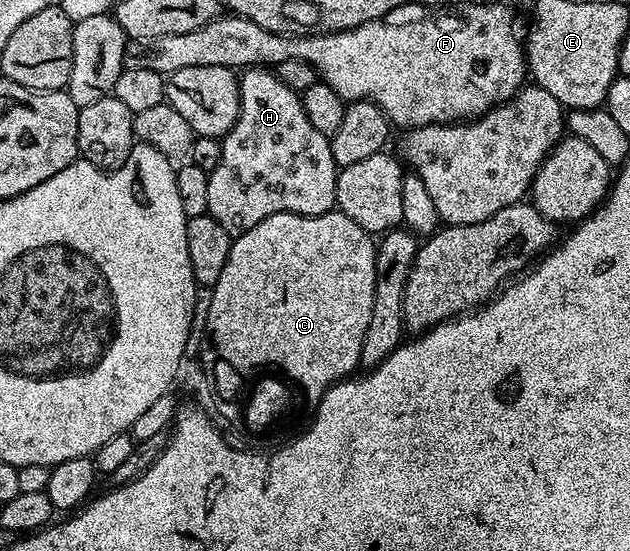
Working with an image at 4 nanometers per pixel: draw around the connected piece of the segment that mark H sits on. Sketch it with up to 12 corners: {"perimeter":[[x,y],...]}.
{"perimeter":[[267,67],[207,178],[232,235],[336,208],[331,142]]}

